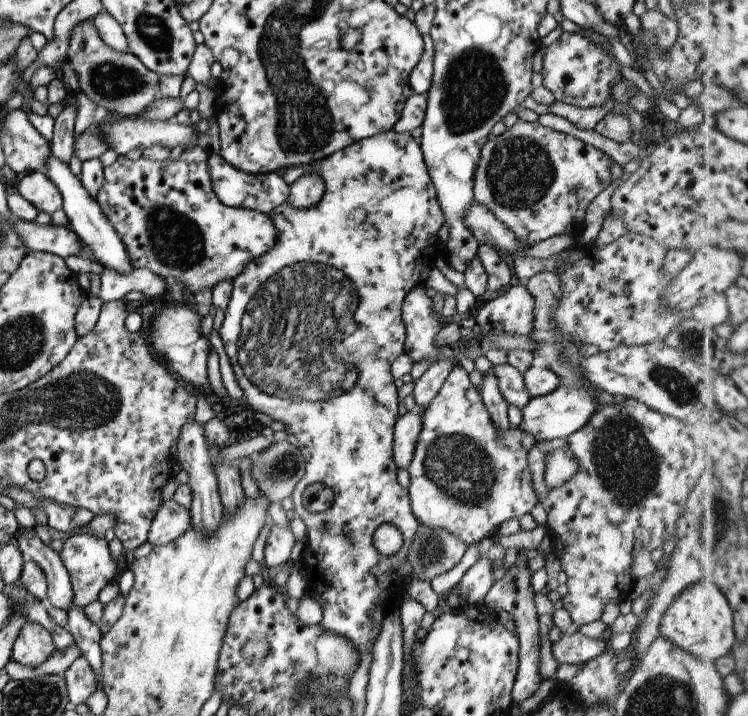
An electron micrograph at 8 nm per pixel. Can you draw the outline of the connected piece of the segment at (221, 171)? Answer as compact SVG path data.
M218 154L208 155L207 172L211 180L211 190L221 204L234 209L249 209L271 215L276 206L285 202L288 195L288 184L283 180L280 172L266 172L265 174L245 174L241 170L227 164Z

